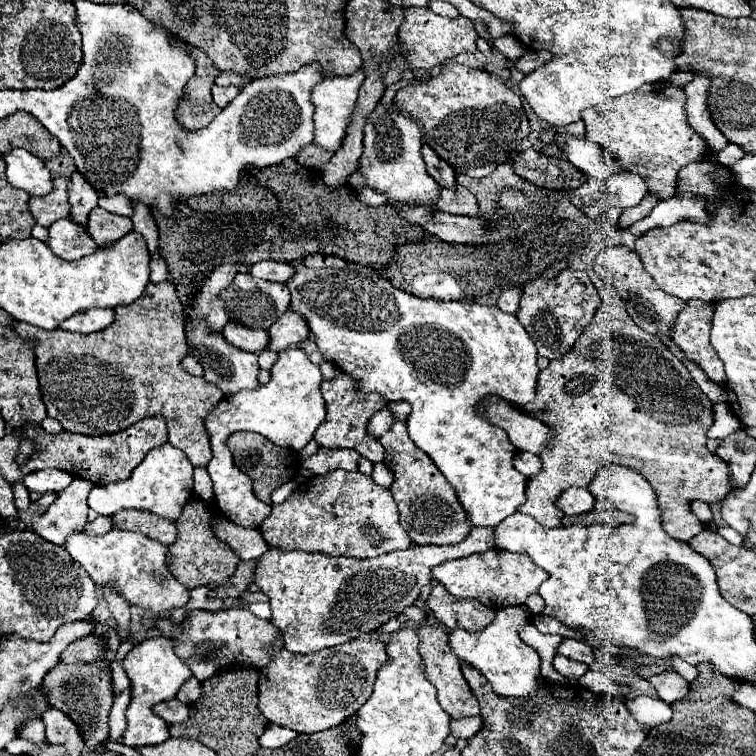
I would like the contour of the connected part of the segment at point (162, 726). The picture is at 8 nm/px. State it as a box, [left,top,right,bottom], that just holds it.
[122,637,192,747]

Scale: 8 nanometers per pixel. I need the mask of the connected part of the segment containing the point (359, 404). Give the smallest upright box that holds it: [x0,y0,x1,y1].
[314,373,386,463]

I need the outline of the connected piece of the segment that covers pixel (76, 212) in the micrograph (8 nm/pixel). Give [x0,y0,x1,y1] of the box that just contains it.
[68,171,98,227]

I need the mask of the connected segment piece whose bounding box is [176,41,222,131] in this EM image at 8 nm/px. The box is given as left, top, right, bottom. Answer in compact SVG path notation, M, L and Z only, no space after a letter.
M182 41L188 53L196 61L196 73L186 83L184 95L178 101L176 119L186 131L198 131L206 127L222 109L212 101L212 85L220 75L220 69L208 59L204 51Z

